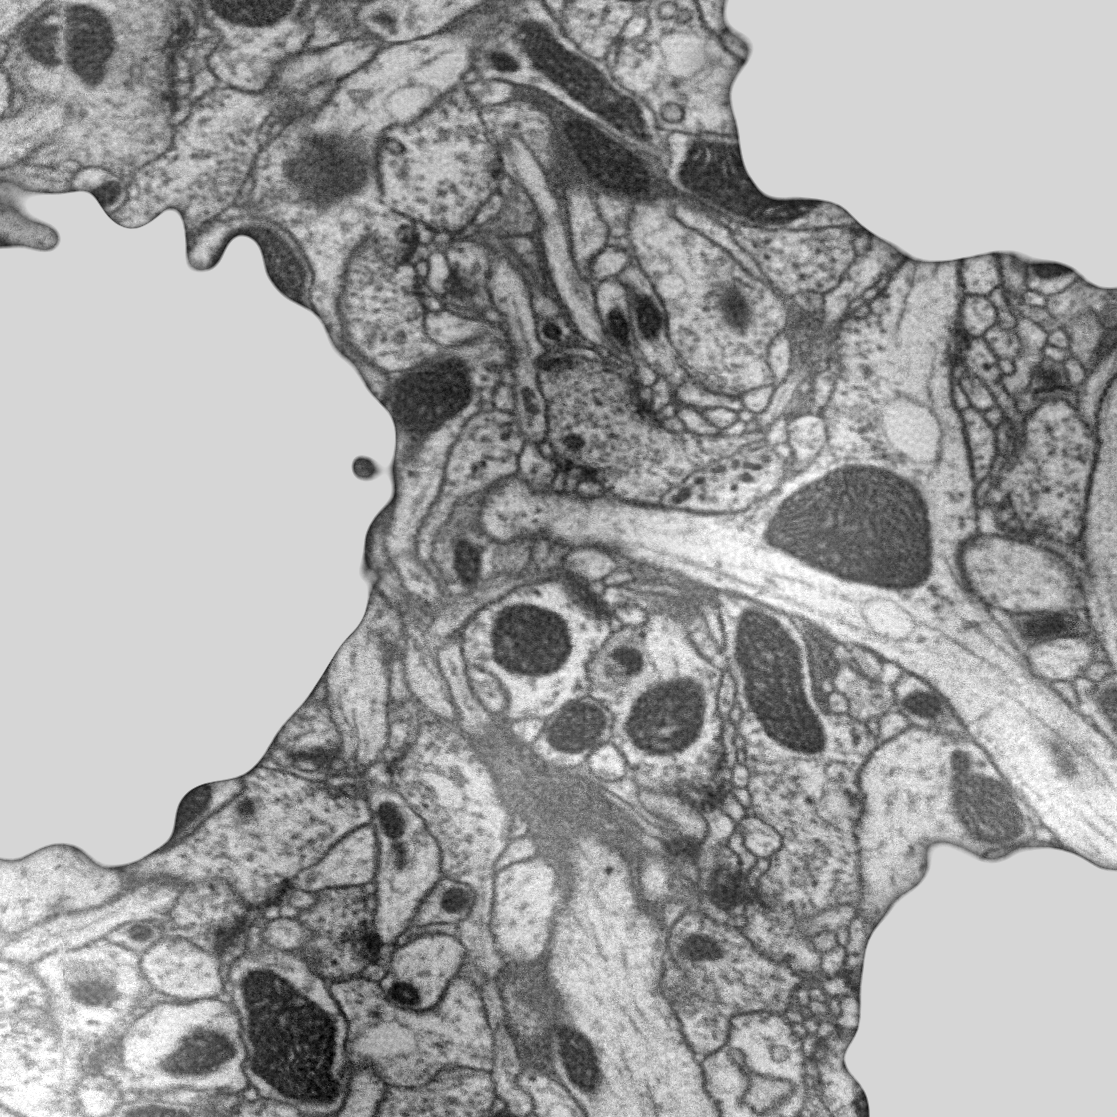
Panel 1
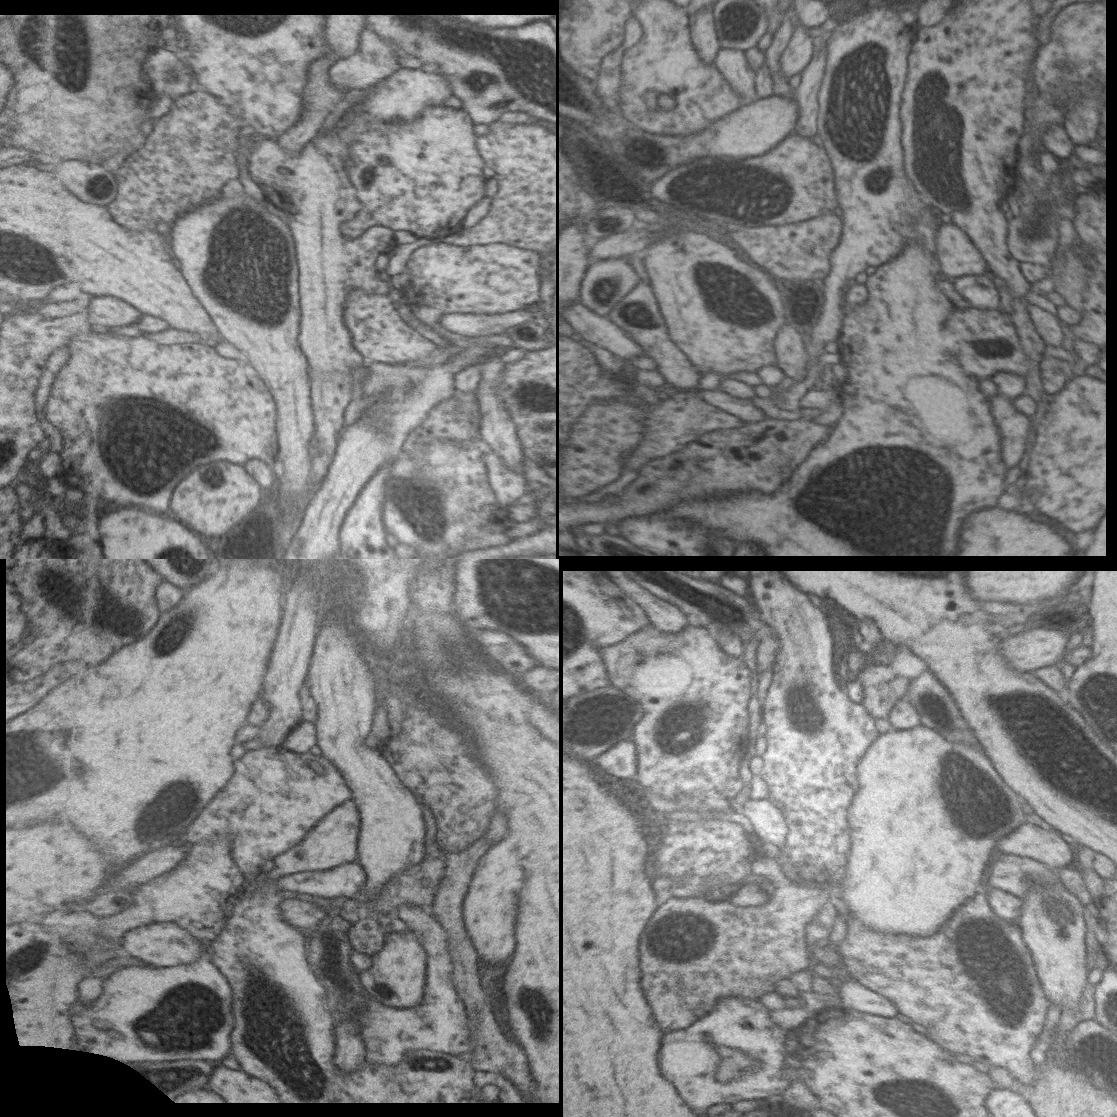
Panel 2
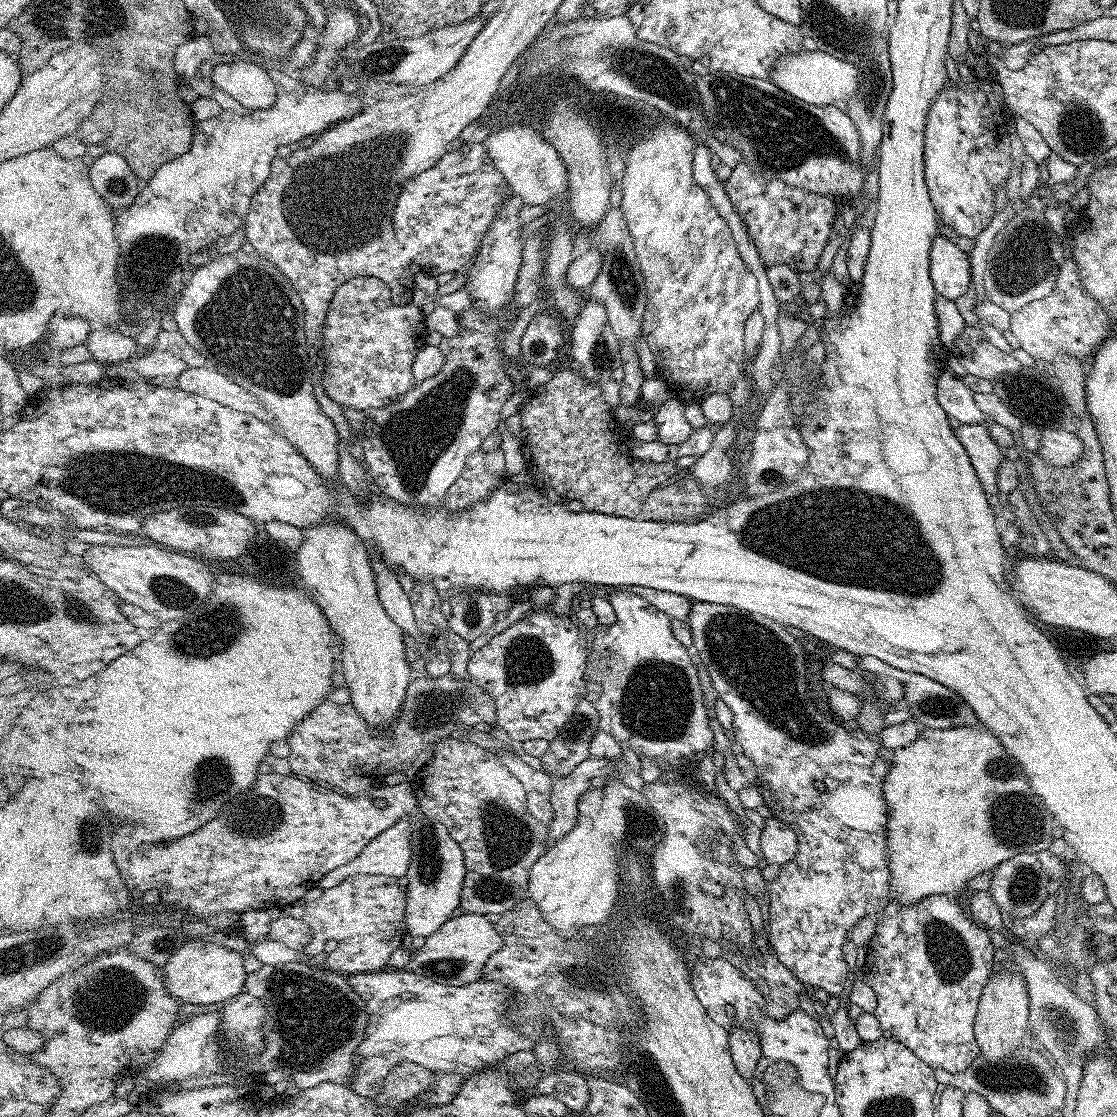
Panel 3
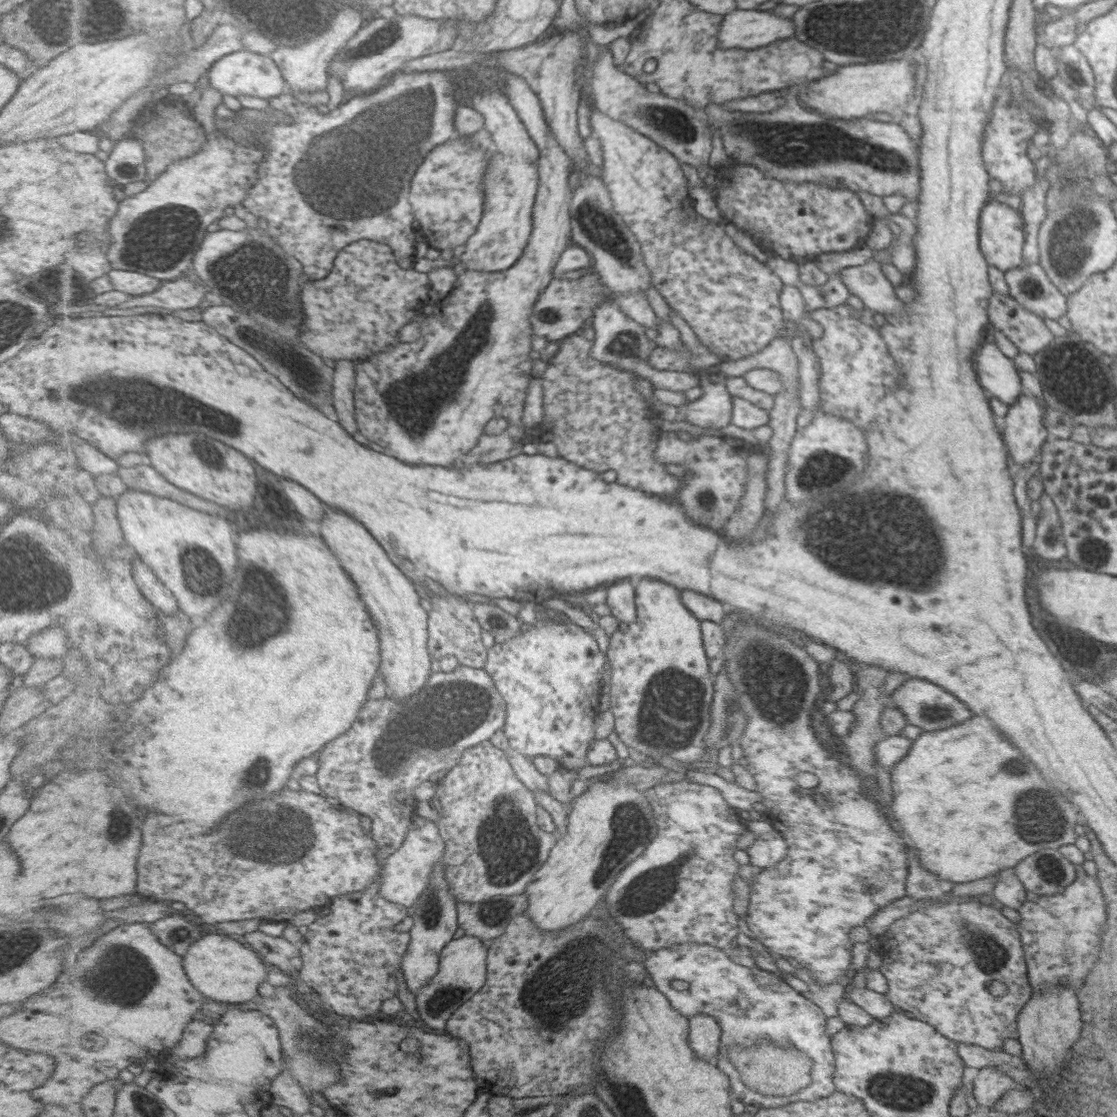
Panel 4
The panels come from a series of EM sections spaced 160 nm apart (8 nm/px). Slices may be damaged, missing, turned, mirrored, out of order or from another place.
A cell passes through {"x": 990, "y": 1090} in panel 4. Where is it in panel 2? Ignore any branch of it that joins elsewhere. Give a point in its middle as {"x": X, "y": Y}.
{"x": 1012, "y": 1108}

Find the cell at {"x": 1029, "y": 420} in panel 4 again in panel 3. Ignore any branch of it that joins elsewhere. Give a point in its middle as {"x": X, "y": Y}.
{"x": 986, "y": 452}

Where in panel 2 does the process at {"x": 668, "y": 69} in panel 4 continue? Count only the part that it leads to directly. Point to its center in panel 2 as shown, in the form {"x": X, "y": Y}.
{"x": 666, "y": 60}

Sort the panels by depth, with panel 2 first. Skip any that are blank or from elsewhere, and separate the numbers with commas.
2, 1, 3, 4

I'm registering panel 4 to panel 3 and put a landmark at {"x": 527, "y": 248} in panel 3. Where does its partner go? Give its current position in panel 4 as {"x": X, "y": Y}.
{"x": 527, "y": 230}

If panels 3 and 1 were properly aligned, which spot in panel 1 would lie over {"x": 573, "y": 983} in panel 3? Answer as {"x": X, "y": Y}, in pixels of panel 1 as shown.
{"x": 530, "y": 993}

